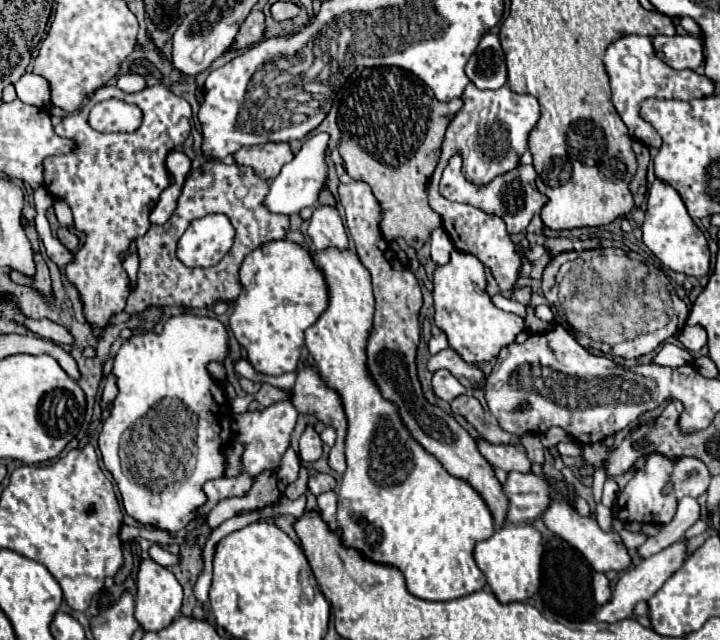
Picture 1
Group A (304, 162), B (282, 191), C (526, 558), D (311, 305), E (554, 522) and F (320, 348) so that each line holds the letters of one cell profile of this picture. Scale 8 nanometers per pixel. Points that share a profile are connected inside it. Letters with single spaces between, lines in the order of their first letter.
A B
C
D
E
F

